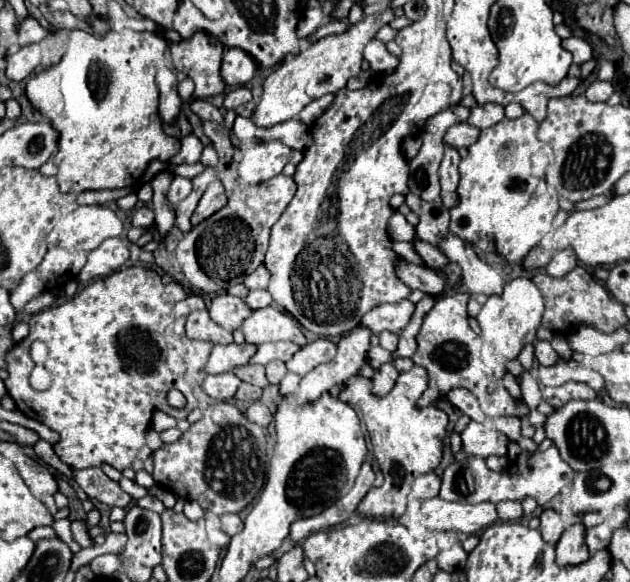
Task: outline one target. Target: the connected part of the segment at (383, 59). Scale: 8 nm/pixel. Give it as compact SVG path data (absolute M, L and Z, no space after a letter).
M372 39L366 49L364 49L364 59L370 63L372 71L376 73L392 73L398 65L398 59L392 57L392 53L388 53L386 45L378 39Z

